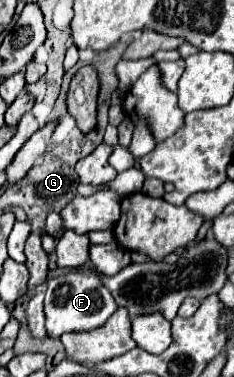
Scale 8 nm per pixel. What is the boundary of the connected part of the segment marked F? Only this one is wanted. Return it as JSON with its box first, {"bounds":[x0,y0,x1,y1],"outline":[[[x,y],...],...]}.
{"bounds":[45,271,117,337],"outline":[[[91,271],[67,273],[47,281],[45,329],[49,337],[61,337],[63,333],[69,333],[69,331],[93,331],[101,327],[115,311],[117,311],[117,303],[113,301],[111,293],[101,285],[99,277]]]}

